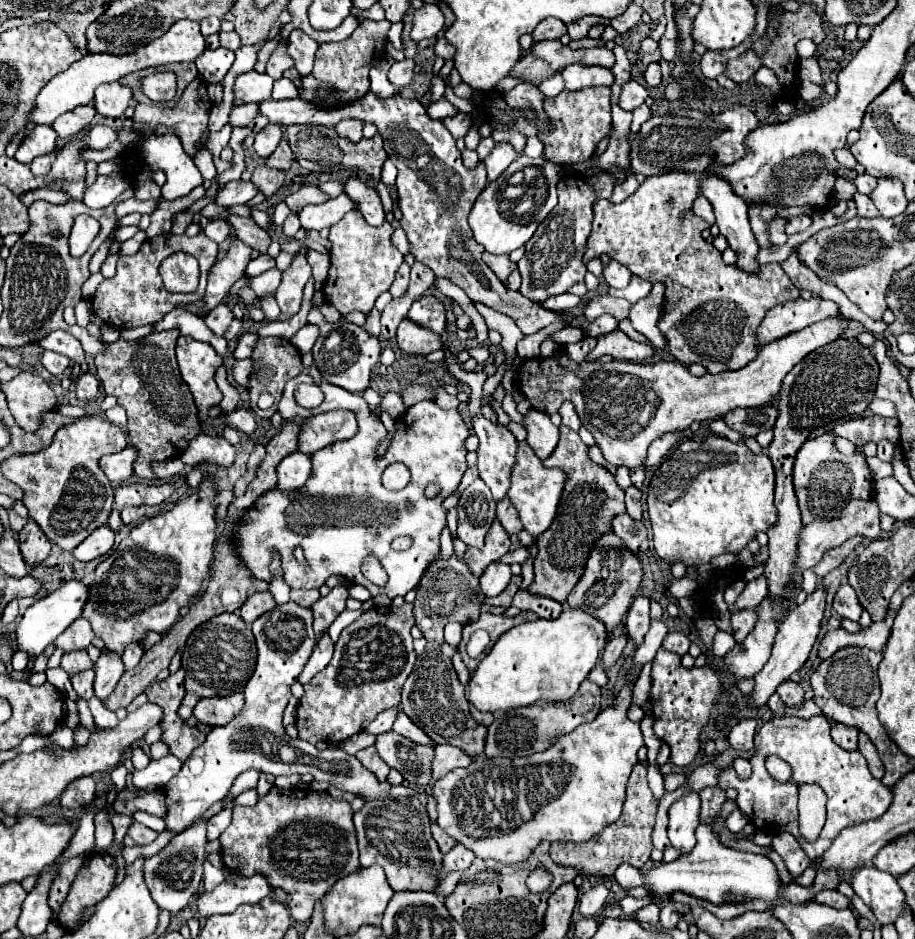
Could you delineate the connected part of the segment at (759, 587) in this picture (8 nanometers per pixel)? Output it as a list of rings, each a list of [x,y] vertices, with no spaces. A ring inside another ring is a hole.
[[[760,576],[760,578],[756,578],[756,580],[752,580],[752,582],[746,584],[746,588],[742,590],[742,594],[736,598],[734,608],[736,610],[744,610],[744,608],[754,610],[762,602],[762,598],[766,594],[768,594],[768,582],[766,582],[764,576]]]

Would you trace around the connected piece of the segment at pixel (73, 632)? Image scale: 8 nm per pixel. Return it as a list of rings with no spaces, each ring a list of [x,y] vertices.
[[[78,618],[60,634],[60,638],[56,638],[56,646],[62,648],[64,652],[82,650],[92,642],[92,638],[94,638],[94,632],[90,628],[90,622],[86,618]]]

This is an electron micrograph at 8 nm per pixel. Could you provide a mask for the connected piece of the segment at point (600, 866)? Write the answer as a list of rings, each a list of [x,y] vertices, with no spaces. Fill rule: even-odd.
[[[636,764],[632,768],[630,780],[628,780],[628,788],[626,788],[626,800],[624,800],[624,808],[622,808],[622,816],[612,824],[606,826],[602,830],[600,836],[584,842],[584,844],[570,844],[570,842],[556,842],[550,846],[550,856],[556,864],[560,866],[574,866],[578,868],[584,876],[612,876],[614,870],[622,864],[628,862],[634,868],[644,868],[644,864],[650,860],[650,852],[652,852],[652,828],[654,828],[654,820],[656,820],[656,810],[658,810],[658,802],[652,798],[652,792],[648,788],[648,780],[646,780],[646,766],[644,764]]]

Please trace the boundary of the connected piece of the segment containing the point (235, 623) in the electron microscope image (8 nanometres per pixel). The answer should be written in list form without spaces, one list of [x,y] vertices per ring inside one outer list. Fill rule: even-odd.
[[[220,614],[200,624],[188,638],[182,652],[182,668],[186,670],[186,698],[178,714],[188,720],[194,706],[202,698],[226,696],[232,692],[242,692],[252,670],[256,666],[256,642],[250,626],[238,614]]]

